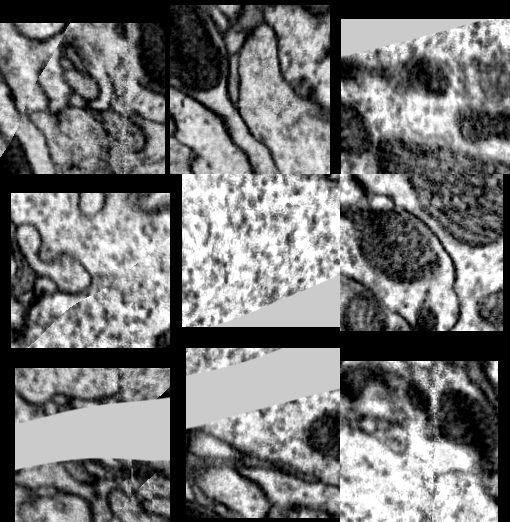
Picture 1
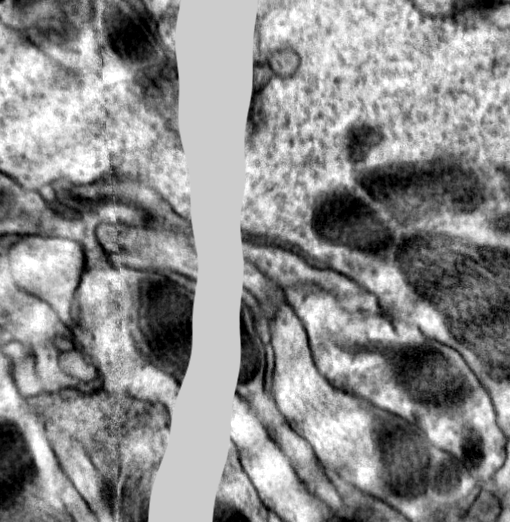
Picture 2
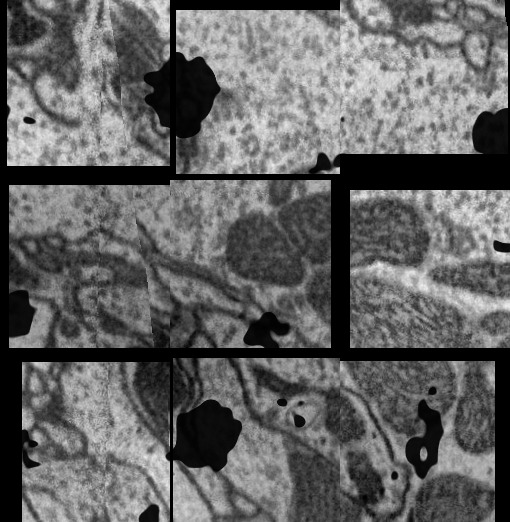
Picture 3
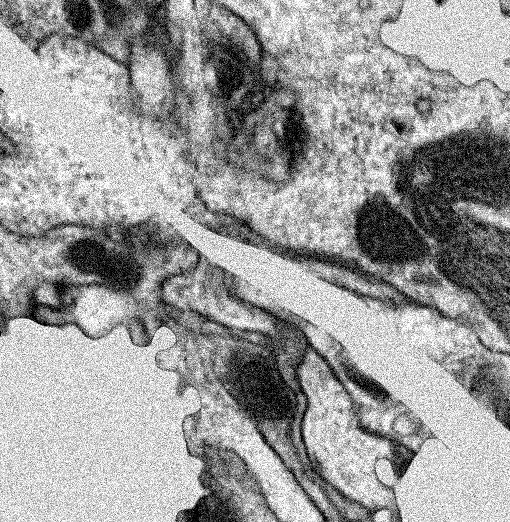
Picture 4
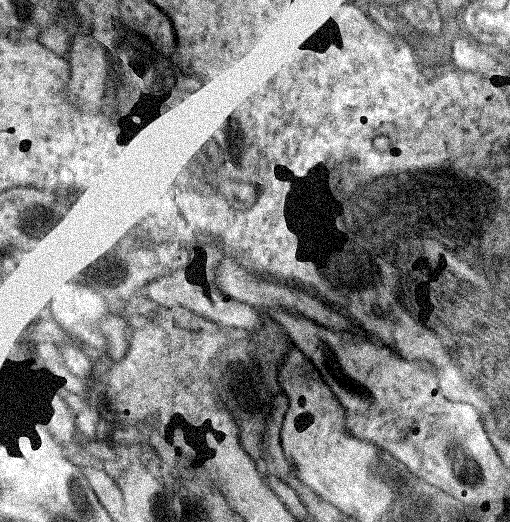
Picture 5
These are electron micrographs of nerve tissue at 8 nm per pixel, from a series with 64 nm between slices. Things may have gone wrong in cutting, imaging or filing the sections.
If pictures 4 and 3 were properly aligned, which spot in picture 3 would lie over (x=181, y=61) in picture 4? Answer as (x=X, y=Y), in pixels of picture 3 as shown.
(x=83, y=80)

